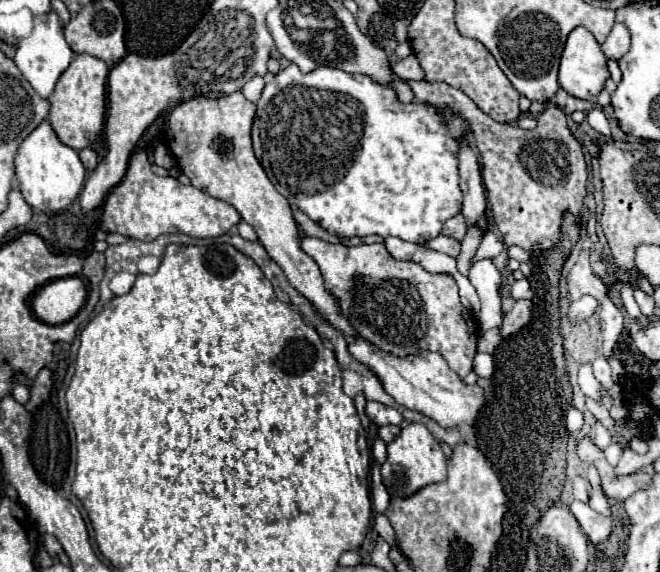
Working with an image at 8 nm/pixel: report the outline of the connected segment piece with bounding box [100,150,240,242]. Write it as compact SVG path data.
M136 150L130 158L130 166L120 184L116 184L102 206L102 232L118 232L122 236L152 242L160 234L190 234L196 238L212 238L226 234L240 222L240 214L226 202L208 196L206 192L184 186L176 178L160 178L150 170L150 162L144 150Z

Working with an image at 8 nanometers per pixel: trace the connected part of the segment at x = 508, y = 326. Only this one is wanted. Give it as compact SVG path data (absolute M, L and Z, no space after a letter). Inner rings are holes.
M516 300L512 310L508 310L508 314L504 316L504 324L500 328L500 336L506 338L506 336L518 332L530 320L532 320L532 300Z

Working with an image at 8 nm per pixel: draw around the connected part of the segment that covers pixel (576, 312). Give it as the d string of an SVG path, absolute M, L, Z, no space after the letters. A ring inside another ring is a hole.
M584 295L582 300L571 304L568 311L568 317L574 323L580 323L587 319L596 311L598 306L597 300L590 295Z

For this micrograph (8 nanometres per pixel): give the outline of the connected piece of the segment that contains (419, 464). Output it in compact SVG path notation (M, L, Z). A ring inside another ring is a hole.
M408 424L402 428L400 436L388 444L388 458L380 470L388 492L404 498L426 484L442 482L446 478L446 456L424 424Z

